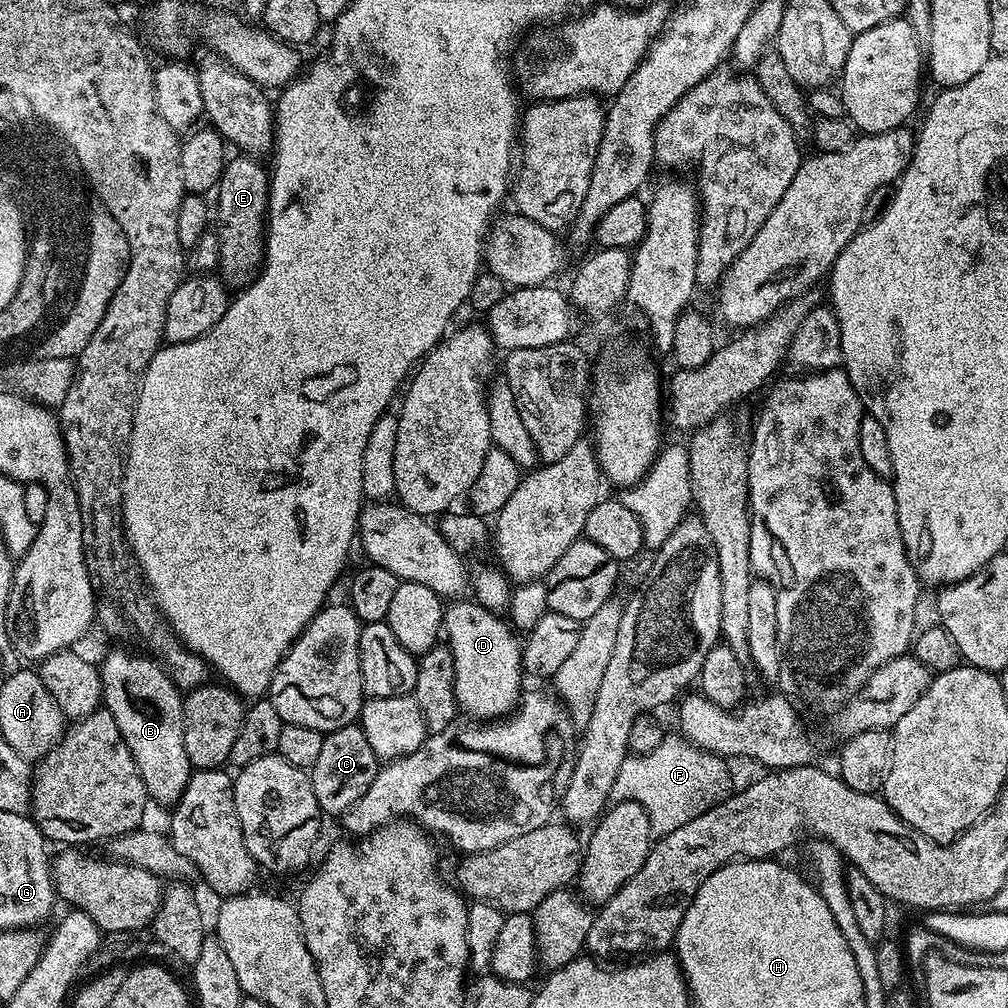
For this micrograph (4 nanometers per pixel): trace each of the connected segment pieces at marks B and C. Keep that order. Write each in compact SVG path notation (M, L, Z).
M114 647L107 653L99 665L100 680L104 683L103 707L114 718L130 754L138 766L138 774L148 791L149 801L174 806L186 790L186 782L194 771L192 763L186 758L186 746L182 742L182 718L184 717L184 696L174 682L168 677L163 666L151 655L139 656L136 652L123 652Z
M359 723L347 724L327 733L322 742L322 750L310 770L314 798L318 798L321 813L325 817L343 817L350 806L354 806L354 802L358 802L358 798L362 798L362 794L370 790L370 782L374 782L381 767L381 761L377 760Z

